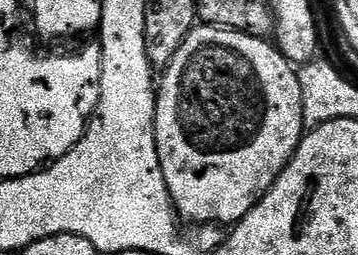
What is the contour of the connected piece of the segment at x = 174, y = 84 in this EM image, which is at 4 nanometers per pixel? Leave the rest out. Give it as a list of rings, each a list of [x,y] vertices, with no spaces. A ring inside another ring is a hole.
[[[198,24],[187,36],[187,40],[183,40],[183,48],[175,52],[175,60],[171,60],[171,64],[159,78],[155,140],[159,152],[159,164],[163,168],[163,180],[167,180],[167,192],[171,192],[173,207],[184,221],[186,218],[189,224],[226,224],[225,222],[236,224],[243,216],[247,216],[247,212],[251,212],[251,208],[255,208],[255,204],[259,204],[259,200],[263,200],[263,196],[275,184],[277,177],[287,168],[307,130],[303,120],[303,96],[297,75],[298,71],[294,63],[287,61],[272,41],[247,36],[238,30],[224,30],[218,26]]]

